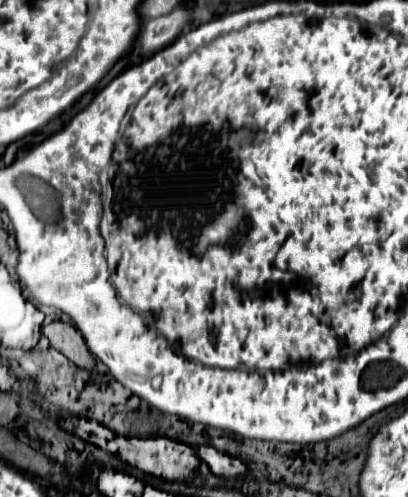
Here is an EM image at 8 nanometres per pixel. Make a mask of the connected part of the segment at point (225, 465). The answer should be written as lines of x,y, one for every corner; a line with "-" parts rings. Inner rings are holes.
197,447
197,457
209,467
213,475
225,475
231,479
233,475
249,475
247,467
237,457
221,453
215,447

